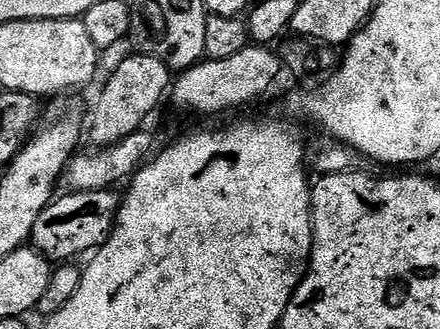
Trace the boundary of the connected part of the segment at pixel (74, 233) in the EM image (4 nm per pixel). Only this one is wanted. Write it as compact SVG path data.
M109 188L64 192L64 195L61 193L44 209L42 216L38 216L32 229L31 245L39 254L56 264L64 264L69 260L76 260L79 254L87 255L95 251L103 246L116 226L122 201L121 195L116 195L116 192L115 189Z

